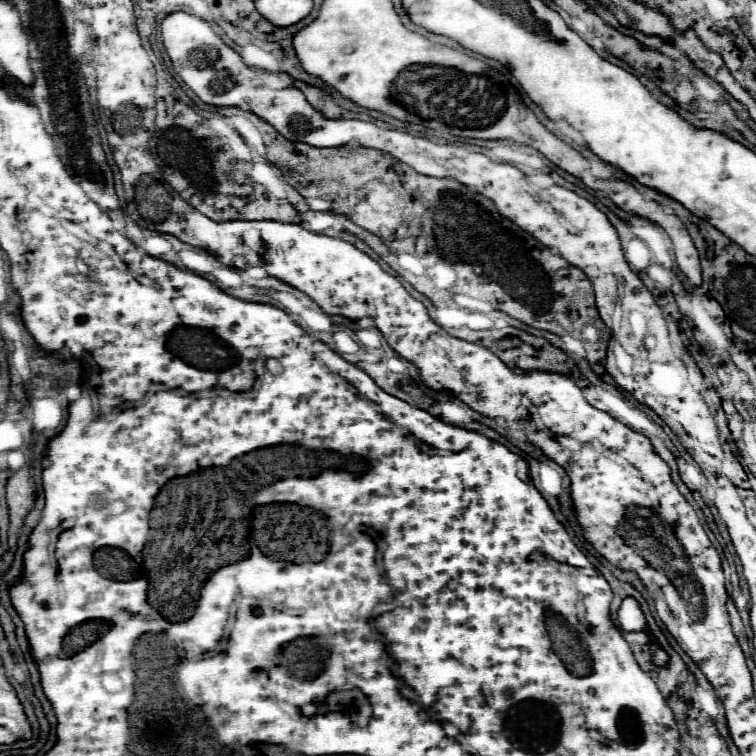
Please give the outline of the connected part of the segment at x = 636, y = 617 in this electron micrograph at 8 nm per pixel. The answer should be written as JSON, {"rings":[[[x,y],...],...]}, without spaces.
{"rings":[[[633,596],[623,598],[621,608],[617,612],[617,622],[619,622],[619,628],[623,632],[649,632],[643,610]]]}

